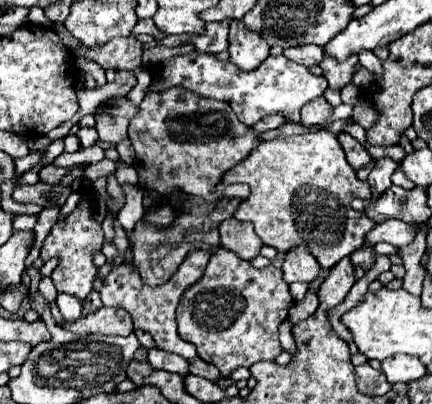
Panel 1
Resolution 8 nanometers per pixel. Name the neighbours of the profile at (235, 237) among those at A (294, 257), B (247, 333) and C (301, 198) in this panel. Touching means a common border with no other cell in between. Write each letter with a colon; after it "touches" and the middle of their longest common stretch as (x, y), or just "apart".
A: apart
B: touches (236, 254)
C: touches (251, 225)

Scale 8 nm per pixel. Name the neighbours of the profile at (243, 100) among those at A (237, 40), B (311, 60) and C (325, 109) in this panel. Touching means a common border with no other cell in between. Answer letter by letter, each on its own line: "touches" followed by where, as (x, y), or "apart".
A: touches (248, 70)
B: touches (295, 62)
C: touches (305, 104)

